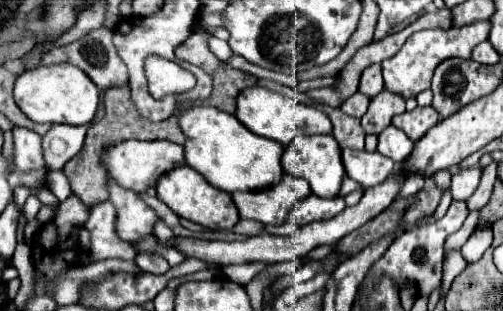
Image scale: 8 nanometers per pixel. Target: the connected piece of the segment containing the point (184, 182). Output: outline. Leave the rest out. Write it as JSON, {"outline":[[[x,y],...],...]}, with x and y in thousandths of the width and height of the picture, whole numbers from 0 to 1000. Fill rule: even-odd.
{"outline":[[[356,534],[356,540],[328,553],[316,572],[308,611],[312,611],[312,637],[320,650],[328,650],[352,695],[372,701],[372,707],[400,720],[408,733],[451,740],[451,733],[463,733],[475,707],[475,682],[459,643],[459,624],[419,598],[392,547],[384,547],[376,534]]]}

